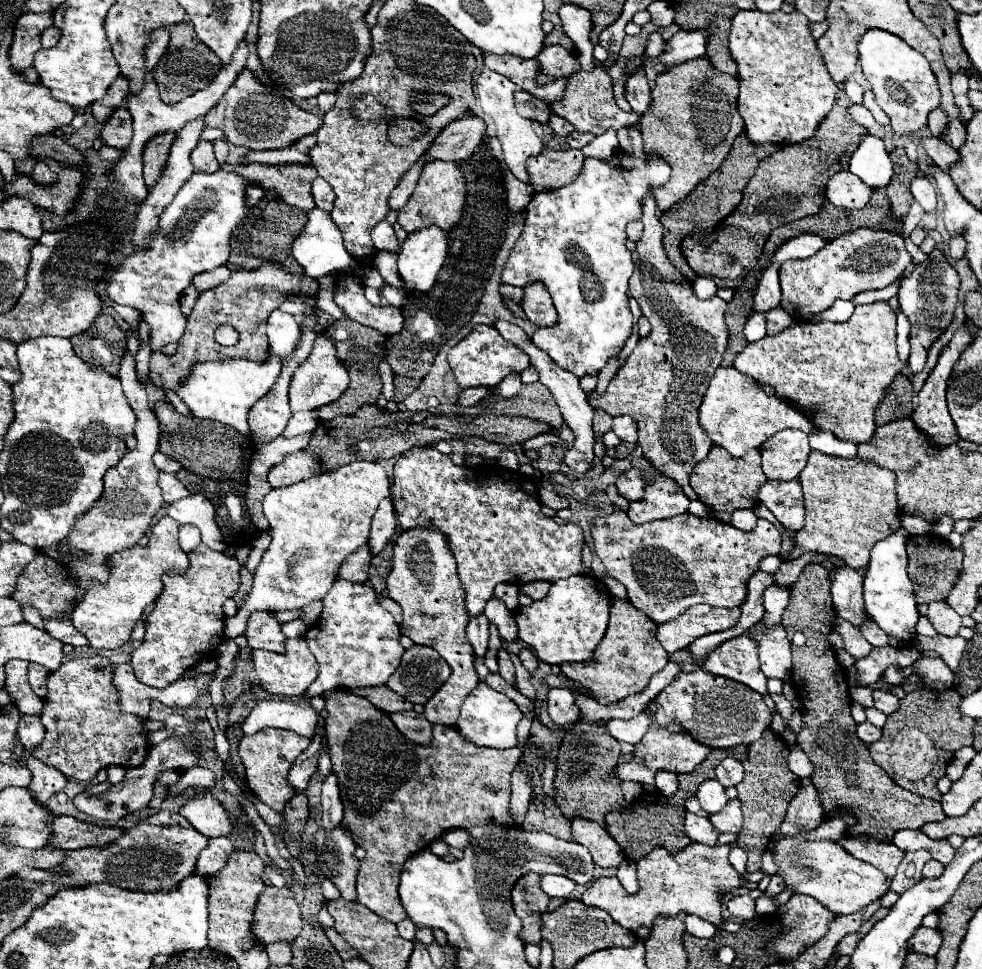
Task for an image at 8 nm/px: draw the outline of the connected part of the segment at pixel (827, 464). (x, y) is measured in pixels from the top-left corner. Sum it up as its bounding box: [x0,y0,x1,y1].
[782,451,900,569]

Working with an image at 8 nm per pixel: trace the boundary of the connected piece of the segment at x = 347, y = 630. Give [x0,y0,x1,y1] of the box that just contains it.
[304,579,414,699]

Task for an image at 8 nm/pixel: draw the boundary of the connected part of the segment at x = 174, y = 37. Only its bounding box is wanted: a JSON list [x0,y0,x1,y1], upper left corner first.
[152,23,222,103]

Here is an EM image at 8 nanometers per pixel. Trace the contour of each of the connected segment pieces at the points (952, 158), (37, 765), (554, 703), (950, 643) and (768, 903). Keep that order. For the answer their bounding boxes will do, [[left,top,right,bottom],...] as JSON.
[[922,137,958,173],[22,749,68,809],[548,689,580,725],[912,635,964,671],[755,897,778,915]]

